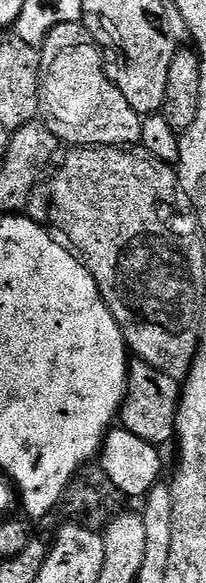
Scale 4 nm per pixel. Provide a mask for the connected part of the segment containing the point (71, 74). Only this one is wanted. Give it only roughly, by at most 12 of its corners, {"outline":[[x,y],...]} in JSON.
{"outline":[[63,49],[39,112],[69,146],[140,145],[102,49]]}

